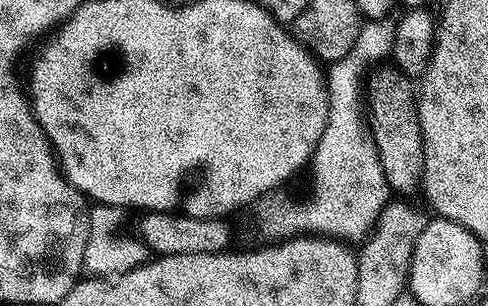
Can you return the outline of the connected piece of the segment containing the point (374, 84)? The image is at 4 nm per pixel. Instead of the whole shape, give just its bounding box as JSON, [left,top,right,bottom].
[366,65,424,196]

